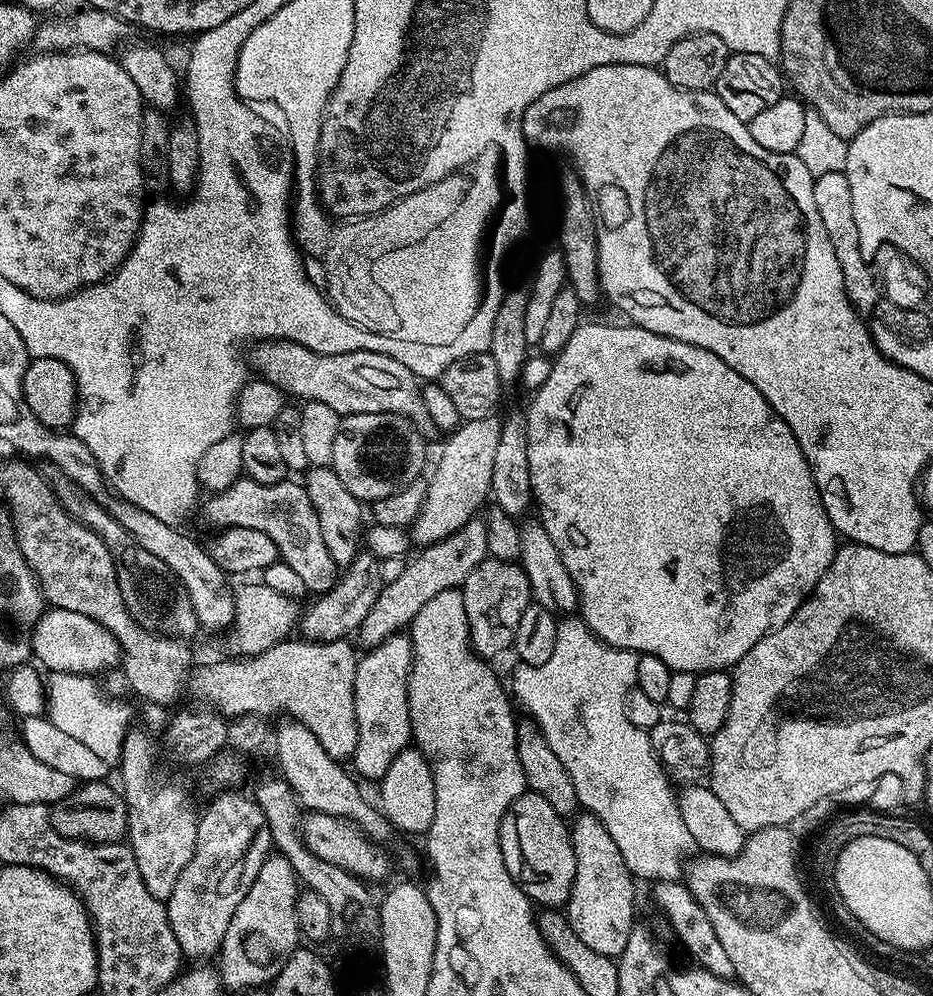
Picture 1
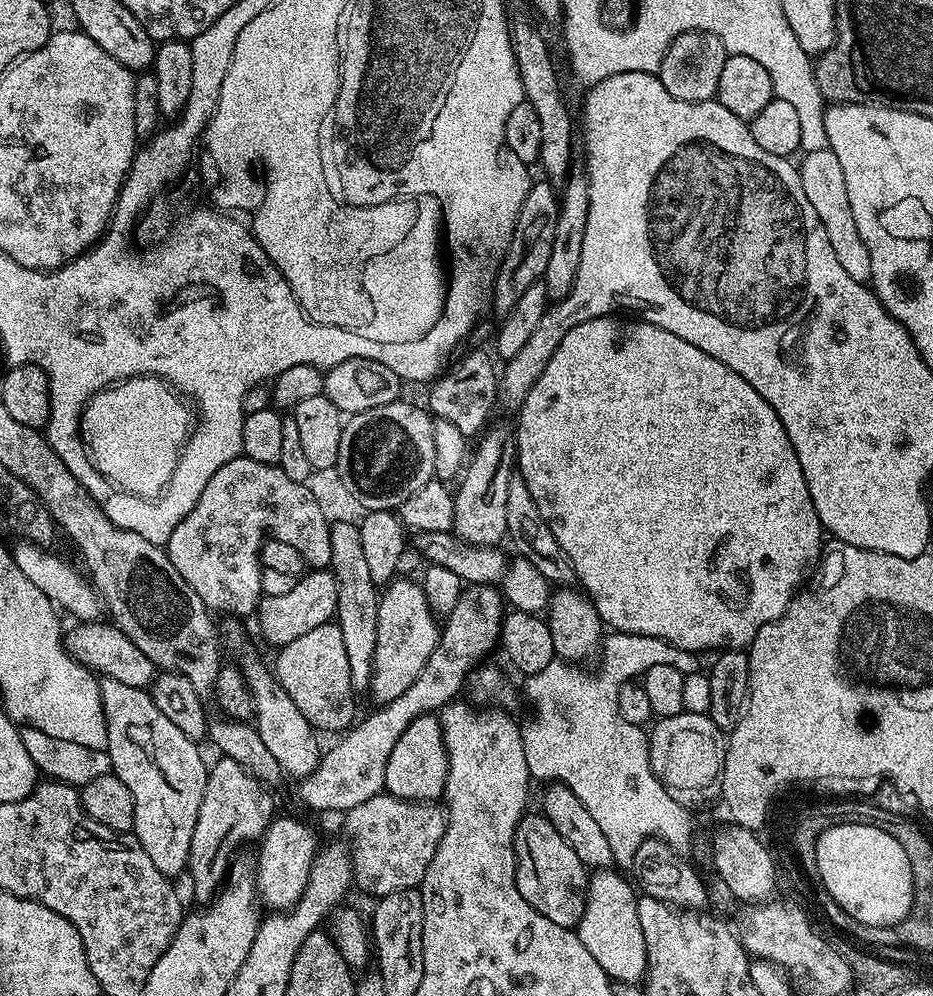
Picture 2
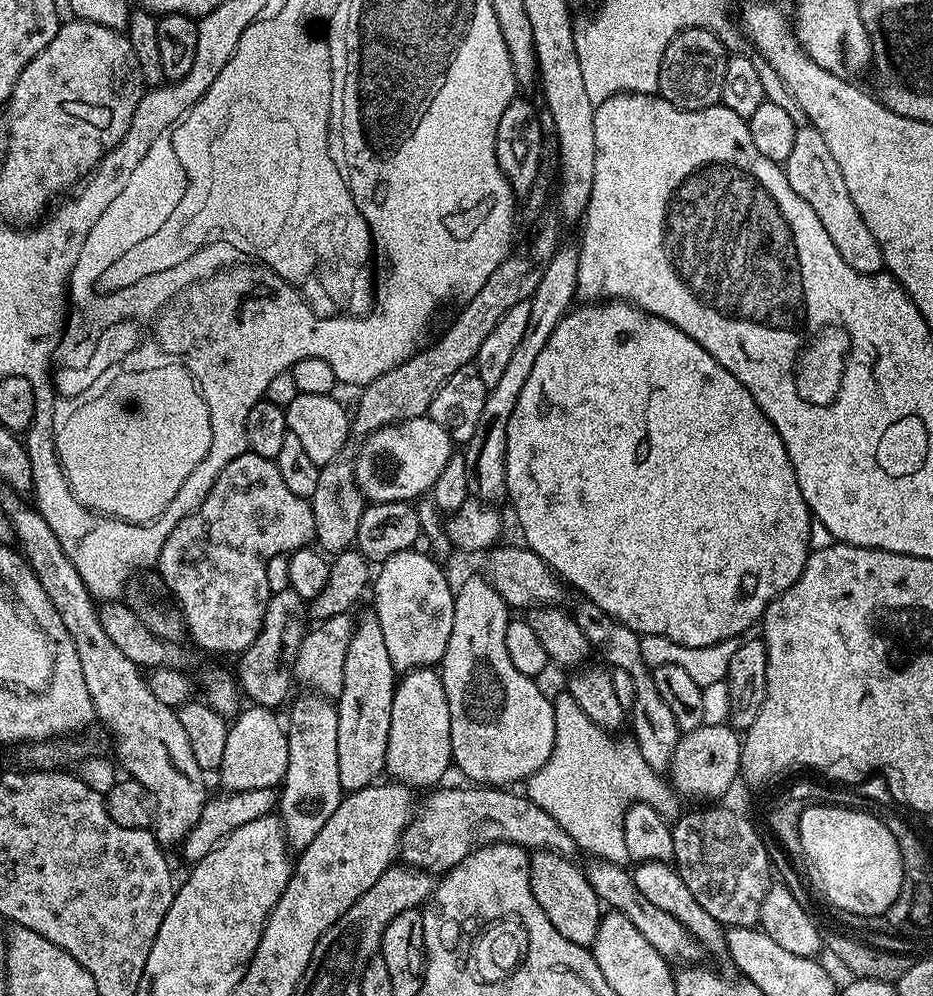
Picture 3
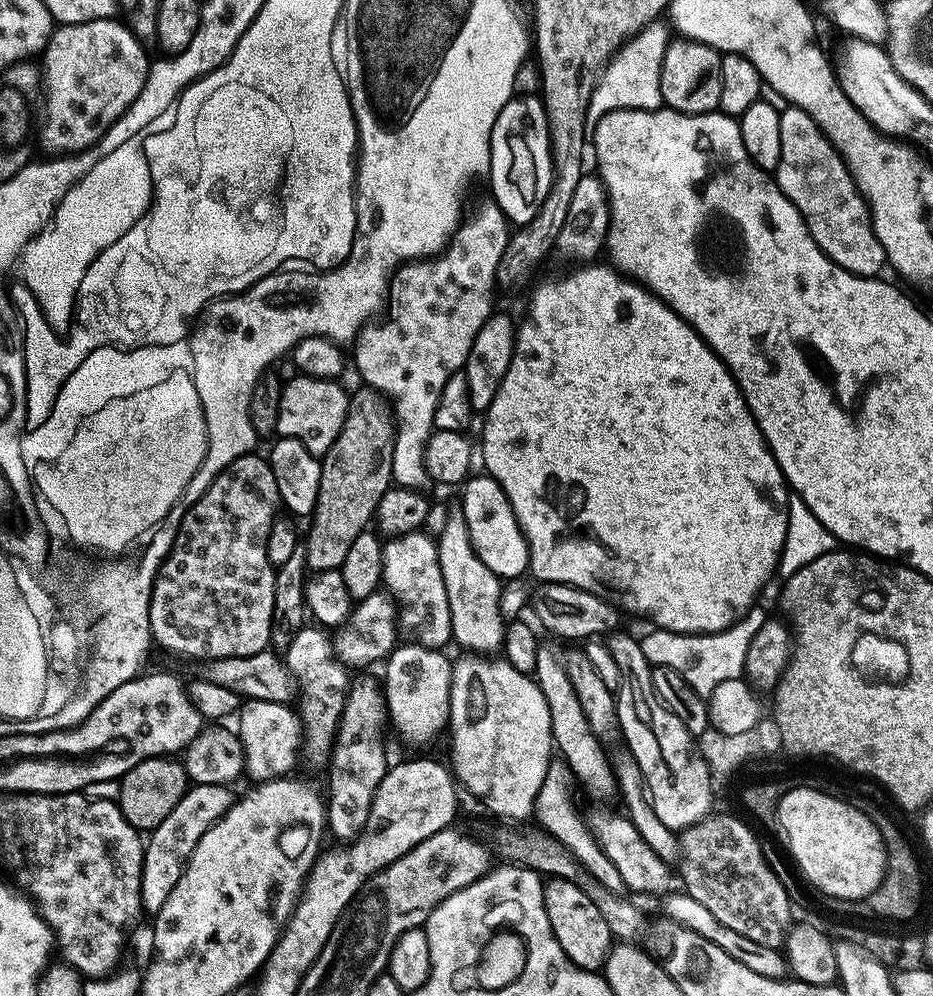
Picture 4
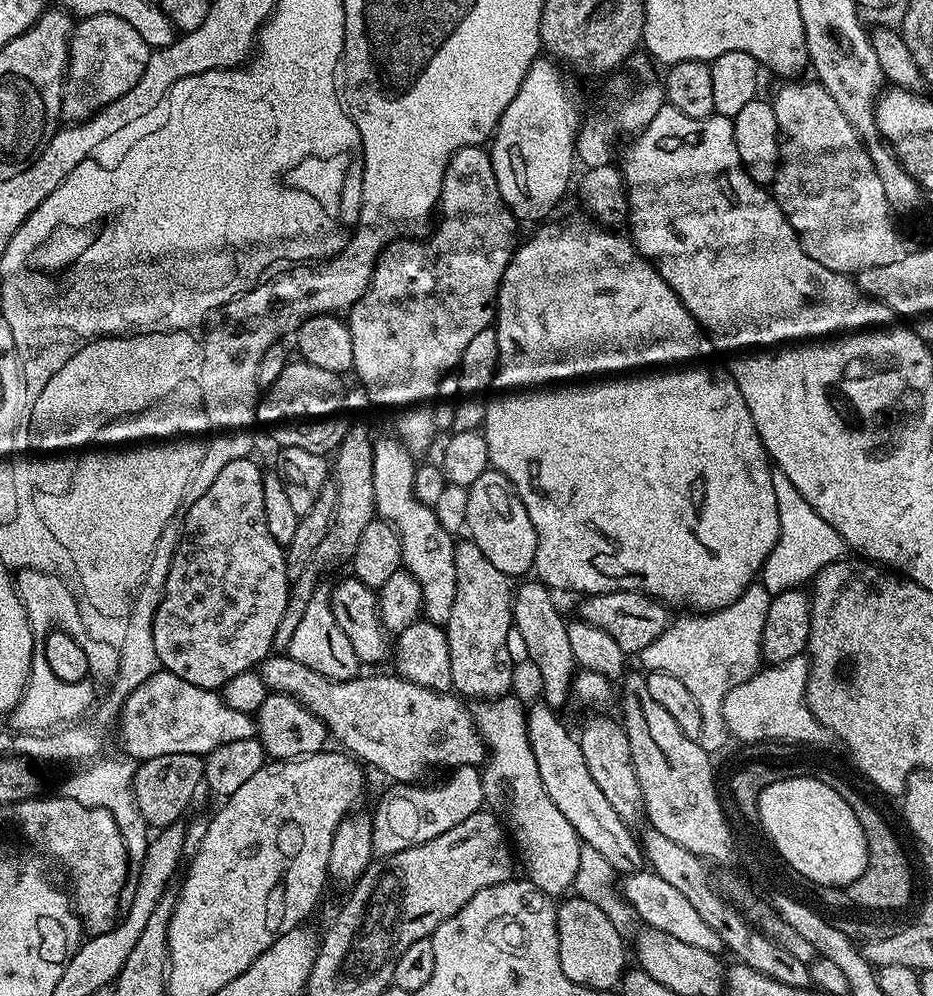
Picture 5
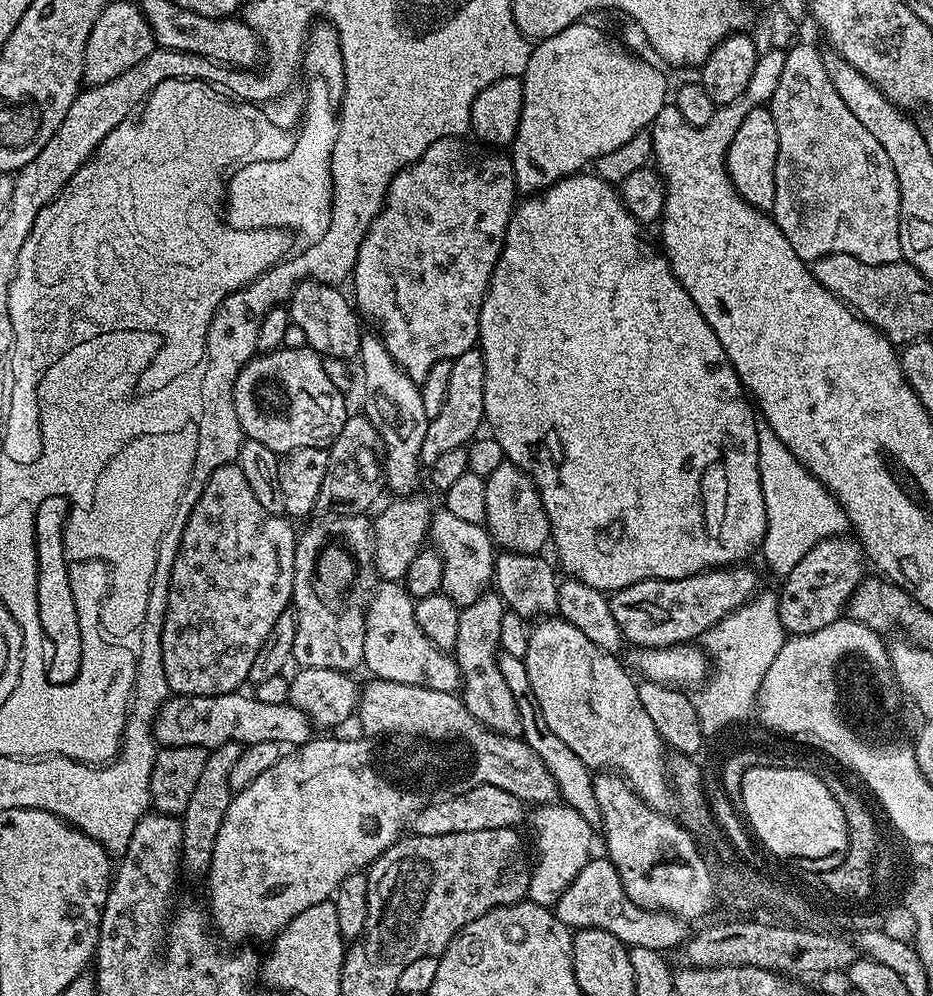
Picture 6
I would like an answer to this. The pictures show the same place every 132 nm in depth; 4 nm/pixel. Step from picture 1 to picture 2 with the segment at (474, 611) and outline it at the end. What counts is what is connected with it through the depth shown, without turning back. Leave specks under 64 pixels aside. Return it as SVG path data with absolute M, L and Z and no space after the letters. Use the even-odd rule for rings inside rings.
M474 584L465 587L458 598L457 605L446 613L448 621L443 621L440 641L434 646L422 674L418 674L418 678L414 678L414 682L410 682L409 688L404 693L398 694L398 698L377 707L375 709L377 712L370 713L364 721L361 719L353 723L352 727L337 739L341 740L329 752L327 749L321 755L316 769L299 781L300 796L304 799L305 806L313 808L316 812L343 814L354 810L354 806L362 806L362 802L367 802L369 798L381 795L384 792L386 762L390 762L390 750L394 750L398 738L406 734L406 726L410 726L410 722L414 722L414 718L419 716L439 713L461 695L460 687L465 687L470 675L484 660L483 656L490 655L492 647L500 644L500 627L505 615L506 601L499 587L491 584Z

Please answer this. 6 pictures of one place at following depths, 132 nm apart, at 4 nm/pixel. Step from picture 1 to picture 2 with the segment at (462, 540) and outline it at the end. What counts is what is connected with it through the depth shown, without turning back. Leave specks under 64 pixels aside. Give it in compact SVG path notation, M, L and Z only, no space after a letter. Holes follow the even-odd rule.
M511 423L500 424L496 429L494 428L483 437L485 440L477 448L475 445L474 451L459 477L460 489L457 487L454 492L456 505L452 523L452 532L459 540L487 548L495 548L505 543L508 534L506 530L506 494L514 475L514 469L517 467L516 437L513 425Z

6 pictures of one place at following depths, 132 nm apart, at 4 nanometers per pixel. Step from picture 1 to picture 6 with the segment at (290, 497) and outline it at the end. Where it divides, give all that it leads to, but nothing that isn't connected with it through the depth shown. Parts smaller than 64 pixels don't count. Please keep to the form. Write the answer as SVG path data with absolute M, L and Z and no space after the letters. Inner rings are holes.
M239 463L218 466L214 474L204 484L202 494L196 500L196 505L190 510L188 521L184 523L180 549L174 558L172 577L168 587L168 601L166 602L166 618L162 626L162 666L166 666L166 682L169 693L178 696L217 696L241 691L248 684L250 666L262 642L266 642L274 622L278 622L278 614L289 611L294 590L294 550L298 539L297 529L292 529L293 521L283 515L262 510L258 498L250 490L246 482L246 474L242 474Z

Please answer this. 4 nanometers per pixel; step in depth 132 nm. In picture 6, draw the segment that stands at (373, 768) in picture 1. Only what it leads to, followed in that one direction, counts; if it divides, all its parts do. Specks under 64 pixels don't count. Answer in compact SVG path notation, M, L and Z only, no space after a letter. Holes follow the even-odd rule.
M375 334L360 337L358 361L364 371L364 408L363 415L378 430L382 445L382 467L387 491L397 497L410 496L417 491L420 484L420 451L422 438L426 438L428 415L422 407L420 385L401 370L390 352ZM445 510L432 513L430 544L442 558L442 586L440 592L450 598L457 608L470 606L479 596L489 591L493 583L492 571L496 565L497 553L494 551L491 536L483 523L471 524L454 518Z

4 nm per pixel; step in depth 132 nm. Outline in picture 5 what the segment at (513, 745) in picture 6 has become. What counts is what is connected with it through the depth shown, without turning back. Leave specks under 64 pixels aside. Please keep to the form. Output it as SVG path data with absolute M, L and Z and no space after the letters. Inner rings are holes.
M269 654L266 659L260 661L258 671L269 690L281 692L284 696L292 696L300 704L306 705L327 725L329 733L335 739L337 736L345 744L341 745L357 761L365 765L373 764L378 771L389 776L389 781L404 782L408 772L416 772L420 764L432 764L432 760L444 760L444 770L460 768L460 760L469 760L477 766L485 763L486 745L473 719L473 713L464 705L467 703L451 691L436 692L396 674L357 674L351 680L331 680L326 678L326 674L318 674L318 670L310 670L310 666L302 666L302 662L287 654Z

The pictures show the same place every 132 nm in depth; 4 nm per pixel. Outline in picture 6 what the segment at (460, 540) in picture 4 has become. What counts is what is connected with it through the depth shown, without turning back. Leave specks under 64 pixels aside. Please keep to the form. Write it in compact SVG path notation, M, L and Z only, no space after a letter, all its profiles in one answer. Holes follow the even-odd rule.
M494 590L485 592L470 602L470 606L461 608L454 659L460 667L462 699L466 710L470 710L470 714L474 714L476 721L484 728L489 728L499 736L516 738L520 736L518 706L514 694L510 694L510 686L506 686L506 678L502 678L498 659L502 651L500 635L505 611L504 600Z

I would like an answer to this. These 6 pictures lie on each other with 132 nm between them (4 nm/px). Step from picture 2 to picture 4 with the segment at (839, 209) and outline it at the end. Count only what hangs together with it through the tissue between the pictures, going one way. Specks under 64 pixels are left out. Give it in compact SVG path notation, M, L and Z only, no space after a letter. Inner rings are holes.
M789 106L780 114L782 154L774 173L776 184L802 214L808 232L834 264L850 270L855 276L879 277L886 268L882 242L874 234L868 201L860 197L856 183L836 147L802 110Z

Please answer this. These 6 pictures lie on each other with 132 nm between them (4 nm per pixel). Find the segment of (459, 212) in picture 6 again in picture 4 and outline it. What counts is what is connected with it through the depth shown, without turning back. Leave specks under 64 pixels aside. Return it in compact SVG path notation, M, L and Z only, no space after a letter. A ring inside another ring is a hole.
M494 202L481 210L477 216L463 221L457 228L452 242L439 256L408 262L395 273L390 286L390 300L396 305L392 308L392 317L381 324L369 322L361 328L354 341L356 348L356 372L367 387L376 389L385 397L394 400L394 419L396 421L396 441L392 451L392 478L399 487L415 492L431 493L434 488L432 475L424 465L424 447L434 431L434 410L438 410L438 398L442 386L454 373L463 369L468 361L470 346L478 330L493 315L492 291L497 291L496 271L498 262L508 245L510 223L504 211Z

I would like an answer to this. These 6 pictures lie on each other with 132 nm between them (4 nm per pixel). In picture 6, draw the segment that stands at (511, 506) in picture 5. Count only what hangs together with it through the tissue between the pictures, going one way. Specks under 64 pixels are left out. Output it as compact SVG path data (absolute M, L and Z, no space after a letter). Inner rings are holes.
M503 463L485 479L486 504L483 523L488 535L497 549L534 556L543 553L550 544L552 531L542 498L538 489L532 485L531 478L521 468Z

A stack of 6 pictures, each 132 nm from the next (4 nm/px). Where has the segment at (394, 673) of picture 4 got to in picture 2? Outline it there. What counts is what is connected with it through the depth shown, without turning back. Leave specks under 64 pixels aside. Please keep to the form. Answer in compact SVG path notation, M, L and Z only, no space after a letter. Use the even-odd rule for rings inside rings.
M435 715L419 716L410 722L410 726L406 726L406 734L402 734L394 750L390 750L384 792L399 800L436 802L443 797L447 773L448 755L443 742L443 727Z

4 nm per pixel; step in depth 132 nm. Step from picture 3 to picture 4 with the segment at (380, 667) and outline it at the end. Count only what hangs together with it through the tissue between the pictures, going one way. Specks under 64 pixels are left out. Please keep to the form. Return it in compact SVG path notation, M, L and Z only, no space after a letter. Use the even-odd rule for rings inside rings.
M360 676L351 681L348 697L344 703L344 712L340 715L340 729L336 731L336 747L332 749L332 758L326 765L328 772L328 796L326 792L326 828L337 836L337 841L350 842L364 831L370 818L374 794L388 773L390 759L384 749L384 724L389 723L388 705L384 702L384 690L379 679L372 676Z

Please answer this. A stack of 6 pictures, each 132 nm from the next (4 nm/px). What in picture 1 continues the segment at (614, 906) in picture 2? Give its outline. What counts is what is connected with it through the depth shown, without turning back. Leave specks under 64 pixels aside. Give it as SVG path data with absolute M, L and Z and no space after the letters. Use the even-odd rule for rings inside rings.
M581 811L571 821L572 845L574 846L574 886L566 905L566 919L574 934L594 950L594 954L618 958L626 950L626 938L637 923L636 887L632 871L622 862L610 830L602 826L600 819L590 812Z

